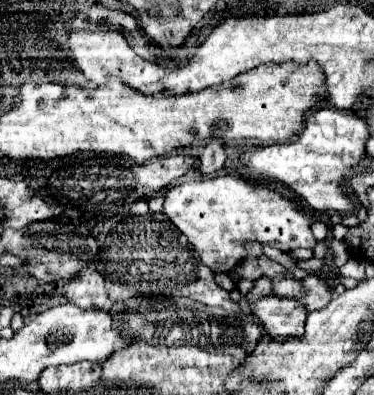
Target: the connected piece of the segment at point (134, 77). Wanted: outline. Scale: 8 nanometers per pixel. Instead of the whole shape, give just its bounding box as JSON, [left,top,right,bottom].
[68,31,162,95]

